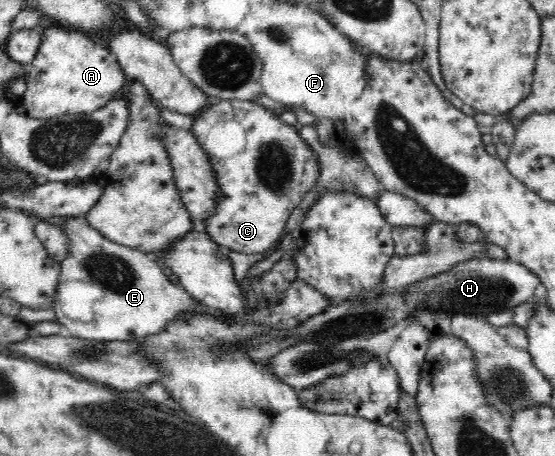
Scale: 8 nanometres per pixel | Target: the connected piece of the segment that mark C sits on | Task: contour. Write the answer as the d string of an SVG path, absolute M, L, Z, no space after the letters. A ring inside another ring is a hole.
M221 100L218 104L209 105L199 114L192 125L191 131L208 132L208 124L216 126L225 119L239 122L246 132L246 144L242 152L228 159L213 162L213 171L219 186L217 205L213 213L205 220L206 233L226 251L258 254L268 250L281 236L292 210L317 183L320 167L314 149L308 145L299 130L292 124L280 119L280 114L254 101Z

